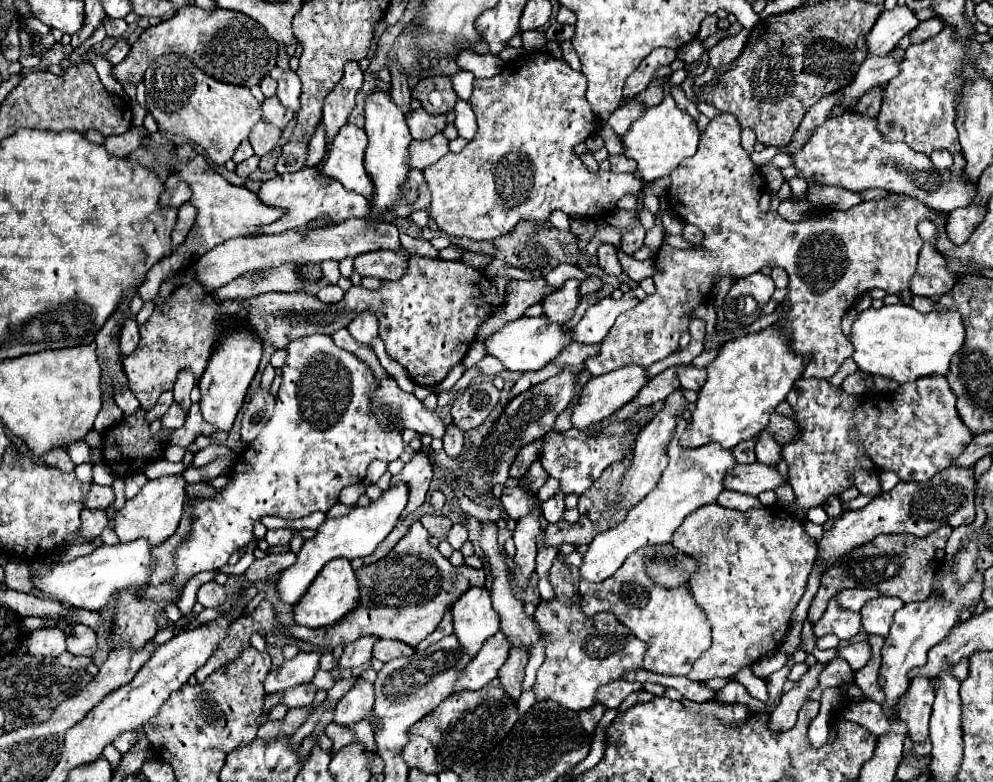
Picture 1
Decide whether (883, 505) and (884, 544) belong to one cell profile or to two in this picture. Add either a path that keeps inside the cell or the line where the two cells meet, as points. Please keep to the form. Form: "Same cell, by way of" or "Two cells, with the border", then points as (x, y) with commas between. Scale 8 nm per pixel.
Two cells, with the border (846, 555), (848, 552), (851, 552), (851, 549), (867, 544), (882, 534), (911, 534), (915, 537), (924, 537)

